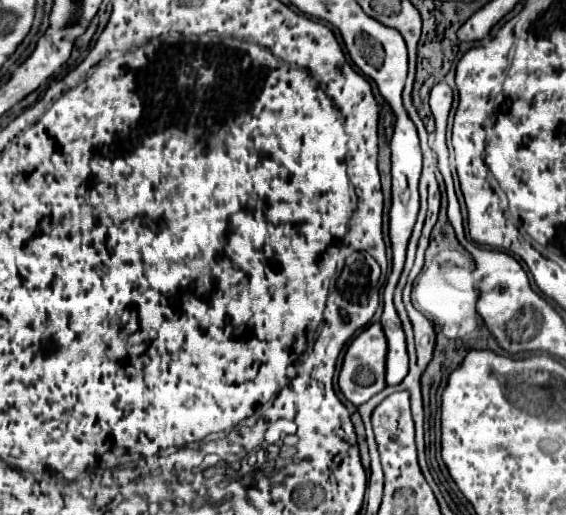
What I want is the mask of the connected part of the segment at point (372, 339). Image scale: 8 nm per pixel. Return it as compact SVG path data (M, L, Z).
M372 323L368 325L358 337L354 337L354 341L348 345L346 355L344 355L344 363L338 375L338 387L342 391L342 395L354 403L356 407L366 403L372 395L380 393L386 387L384 381L384 373L386 373L386 337L384 331L380 327L380 323Z

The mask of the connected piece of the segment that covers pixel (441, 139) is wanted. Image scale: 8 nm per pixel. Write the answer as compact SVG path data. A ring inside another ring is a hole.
M438 83L430 93L430 109L436 119L434 151L438 153L438 169L442 175L452 175L448 163L448 147L446 147L446 123L448 123L448 113L452 109L452 101L454 101L452 89L446 83Z

